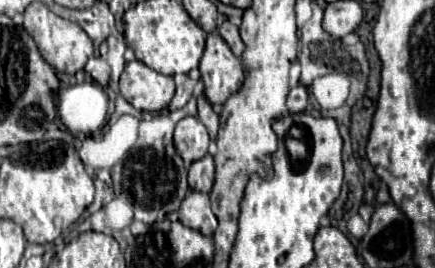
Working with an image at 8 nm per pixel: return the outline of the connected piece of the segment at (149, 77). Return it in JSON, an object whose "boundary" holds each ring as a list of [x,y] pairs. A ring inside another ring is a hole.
{"boundary":[[[133,59],[121,73],[119,89],[123,99],[137,111],[157,113],[171,103],[175,95],[175,81],[173,77],[161,75],[145,63]]]}

